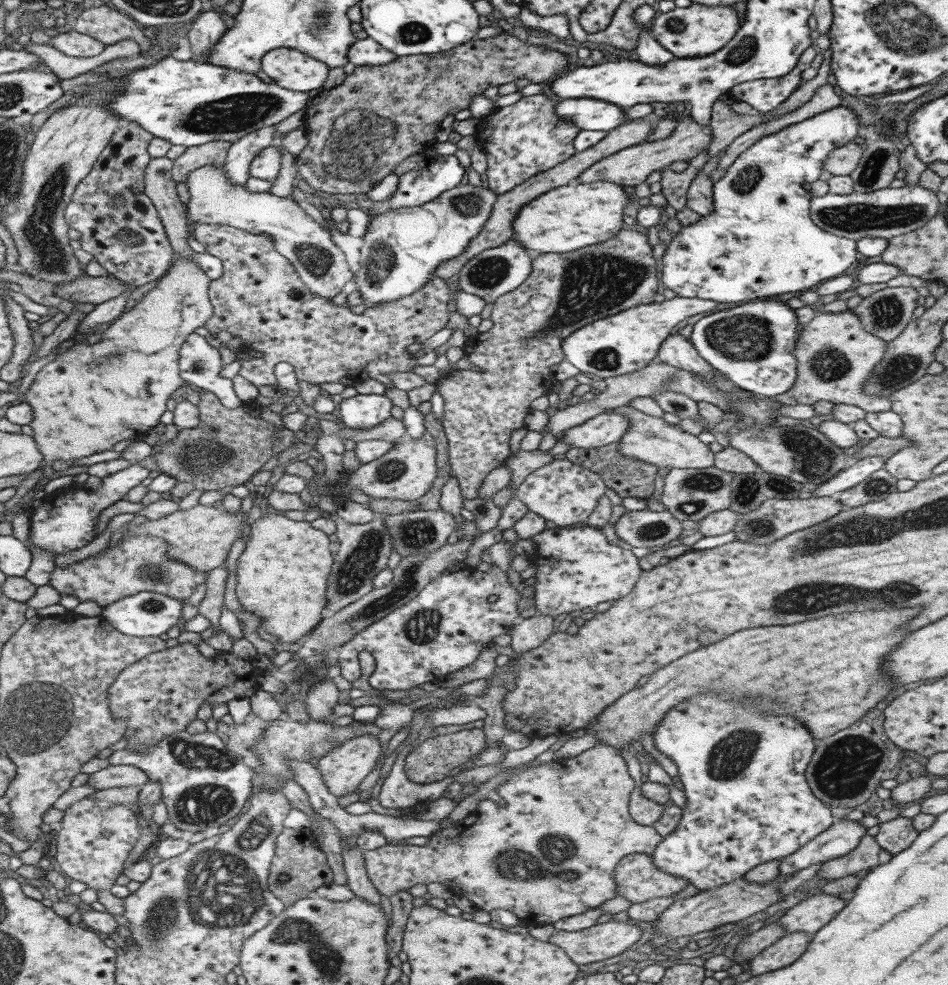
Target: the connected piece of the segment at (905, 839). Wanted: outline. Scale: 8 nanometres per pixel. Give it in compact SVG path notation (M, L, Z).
M897 817L879 825L880 830L874 839L882 849L892 853L892 856L907 849L918 836L918 830L912 825L912 819Z

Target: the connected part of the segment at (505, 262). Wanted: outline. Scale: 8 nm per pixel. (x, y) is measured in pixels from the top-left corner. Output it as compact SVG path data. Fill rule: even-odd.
M511 239L500 247L483 250L461 269L459 273L459 288L462 292L469 292L480 296L486 302L495 302L503 294L512 292L520 287L531 275L533 270L533 255L522 243Z

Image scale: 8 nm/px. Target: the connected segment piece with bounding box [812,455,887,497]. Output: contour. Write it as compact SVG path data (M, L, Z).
M868 455L852 462L844 470L840 470L836 476L832 476L828 482L818 484L812 491L814 497L835 497L844 490L848 490L862 480L868 478L876 470L884 469L886 459L882 456Z

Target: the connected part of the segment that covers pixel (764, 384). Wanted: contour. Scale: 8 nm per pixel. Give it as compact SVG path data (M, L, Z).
M765 296L741 306L710 312L693 325L689 340L709 365L728 376L728 380L732 380L737 387L760 397L775 397L790 390L798 378L798 363L792 353L796 348L798 323L796 311L786 301Z

